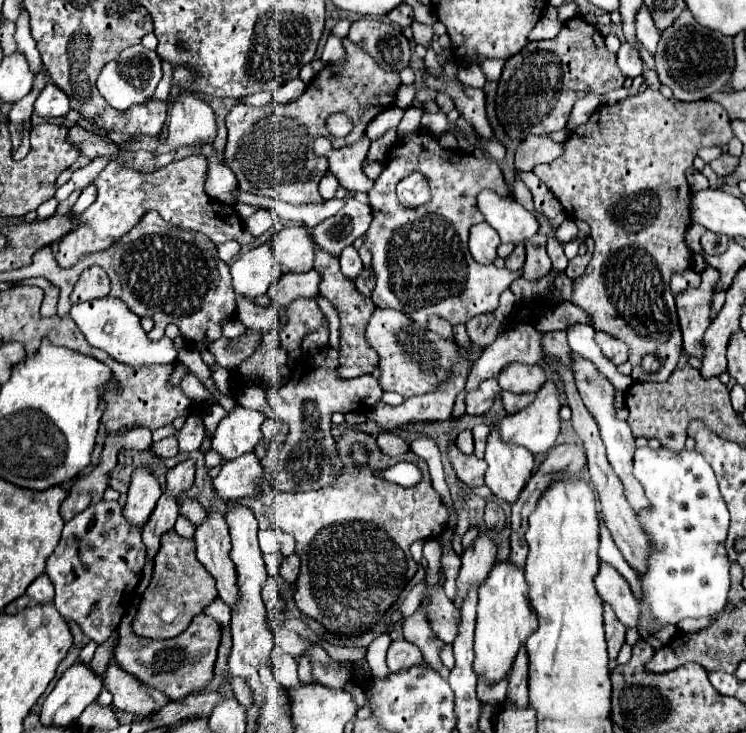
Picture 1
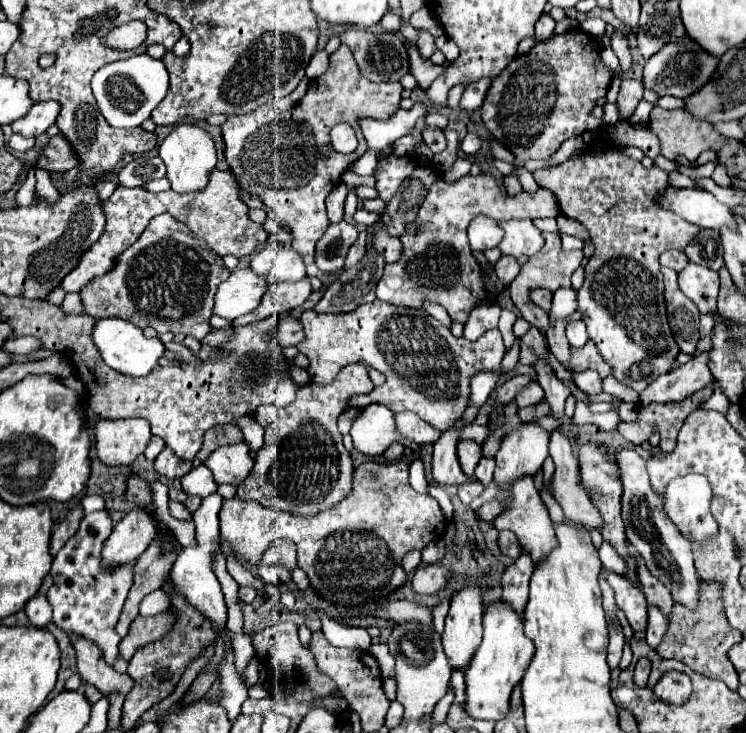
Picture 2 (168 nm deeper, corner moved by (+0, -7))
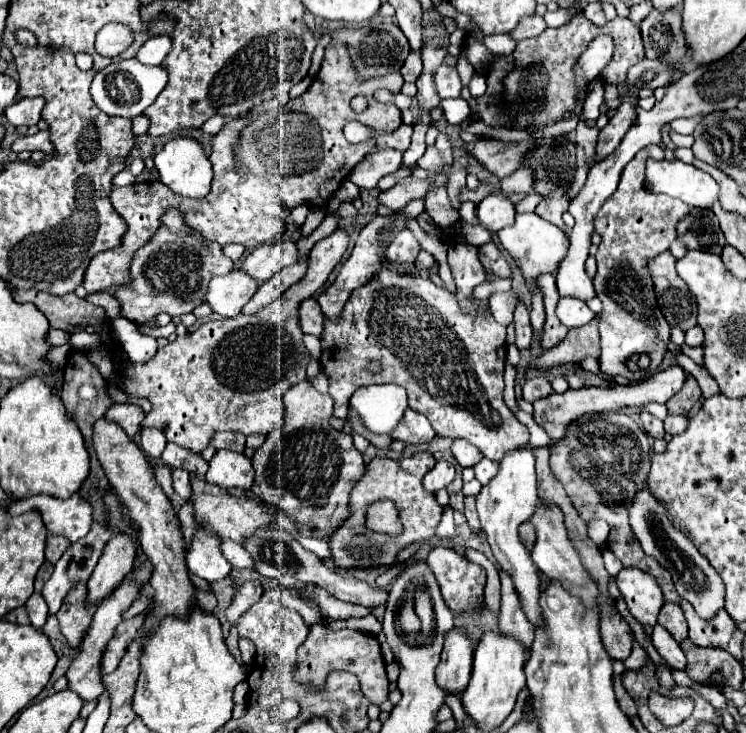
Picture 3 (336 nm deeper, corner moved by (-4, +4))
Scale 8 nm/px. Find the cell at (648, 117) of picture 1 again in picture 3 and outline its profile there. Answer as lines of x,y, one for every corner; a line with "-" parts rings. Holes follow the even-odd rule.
660,146
644,148
626,164
618,190
602,204
594,216
594,228
602,236
596,252
598,272
594,276
594,290
602,302
600,312
600,370
610,376
626,376
632,382
644,380
656,372
670,344
670,324
666,322
650,280
648,262
652,256
668,250
676,240
676,224
690,212
682,200
646,192
644,174
646,160
662,160

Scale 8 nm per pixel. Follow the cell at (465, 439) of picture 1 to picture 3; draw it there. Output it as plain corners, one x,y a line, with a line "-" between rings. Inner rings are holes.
454,440
452,454
462,468
474,466
482,458
482,452
478,452
478,448
474,448
474,444
470,444
466,440

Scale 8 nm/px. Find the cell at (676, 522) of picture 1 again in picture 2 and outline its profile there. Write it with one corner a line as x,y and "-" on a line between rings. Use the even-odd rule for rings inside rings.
678,477
670,481
662,499
666,513
672,517
688,541
704,541
716,537
718,525
710,513
712,489
706,477

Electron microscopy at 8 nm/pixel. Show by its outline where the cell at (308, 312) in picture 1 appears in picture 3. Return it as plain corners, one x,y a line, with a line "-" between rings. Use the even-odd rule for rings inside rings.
382,268
380,274
374,276
372,282
368,282
366,286
362,288
356,288
350,296
350,300
346,302
344,310
336,316
336,318
328,318
324,316
324,332
320,336
320,348
322,348
322,354
320,354
320,372
326,374
328,382
330,382
330,396
334,398
334,416
346,420
348,416
348,400
350,396
362,388
362,386
370,386
370,384
398,384
402,388
406,388
408,392
408,404
412,410
418,410
422,412
432,428
436,430
438,436
450,436
450,438
464,438
468,442
472,442
486,458
490,460
496,460
500,462
500,458
504,456
504,452
516,448
516,446
522,446
528,442
530,438
530,432
528,428
516,420
516,416
508,410
508,406
504,404
502,400
502,392
504,392
504,364
506,364
506,328
502,324
498,324
490,314
488,316
468,316
464,314
460,308
458,308
458,302
456,302
456,296
450,294
448,290
444,288
438,288
432,284
432,280
422,280
420,276
400,276
388,268
-
370,360
378,360
382,364
382,372
380,374
368,374
366,372
366,362

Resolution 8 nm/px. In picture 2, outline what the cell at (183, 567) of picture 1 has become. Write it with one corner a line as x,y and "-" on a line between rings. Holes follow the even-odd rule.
164,611
158,613
154,617
136,617
130,623
130,631
128,635
120,641
118,649
120,649
120,657
124,661
130,661
134,651
146,643
152,643
154,639
162,639
162,635
166,635
166,631
174,625
174,615

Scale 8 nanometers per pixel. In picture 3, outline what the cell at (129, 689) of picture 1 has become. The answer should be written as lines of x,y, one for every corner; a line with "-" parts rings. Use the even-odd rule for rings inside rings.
78,586
74,592
68,594
68,598
62,604
62,610
56,614
60,622
60,630
66,636
68,644
78,652
78,644
82,644
82,636
86,636
86,628
90,628
90,620
94,618
94,612
98,604
86,604
80,602
80,598
86,596
84,586

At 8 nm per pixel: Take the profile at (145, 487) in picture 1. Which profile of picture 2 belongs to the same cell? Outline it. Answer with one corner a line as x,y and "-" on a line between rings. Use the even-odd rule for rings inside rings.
130,511
106,539
102,549
102,571
110,571
120,565
134,563
154,541
156,527
154,519
146,511

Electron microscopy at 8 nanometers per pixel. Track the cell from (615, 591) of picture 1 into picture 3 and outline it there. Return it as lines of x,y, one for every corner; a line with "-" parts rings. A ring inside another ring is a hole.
622,568
616,576
616,584
628,604
630,614
640,624
654,626
656,616
664,604
664,596
656,580
638,568

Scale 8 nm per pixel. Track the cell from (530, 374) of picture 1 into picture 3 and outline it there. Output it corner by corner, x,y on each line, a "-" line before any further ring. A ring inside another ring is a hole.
534,376
534,378
526,380
522,392
524,392
524,400
534,402
534,400
538,400
538,398
548,396
548,394
552,392
552,386
550,386
548,378
544,378
544,376

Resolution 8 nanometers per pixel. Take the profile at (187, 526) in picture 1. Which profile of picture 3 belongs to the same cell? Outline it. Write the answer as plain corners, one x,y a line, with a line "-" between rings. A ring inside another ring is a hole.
152,464
152,467
154,468
157,482
162,486
162,489
164,490
164,493
168,496
168,498
172,500
174,500
174,498
178,498
178,494
176,494
173,489
170,468
164,465
155,464

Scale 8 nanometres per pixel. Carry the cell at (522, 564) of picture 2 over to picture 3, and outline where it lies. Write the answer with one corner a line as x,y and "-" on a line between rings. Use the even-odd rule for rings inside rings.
500,572
500,582
502,582
502,606
500,606
500,632
510,634
518,638
520,642
530,648
534,640
534,626
526,618
520,596
514,588
514,580
510,578
508,572

